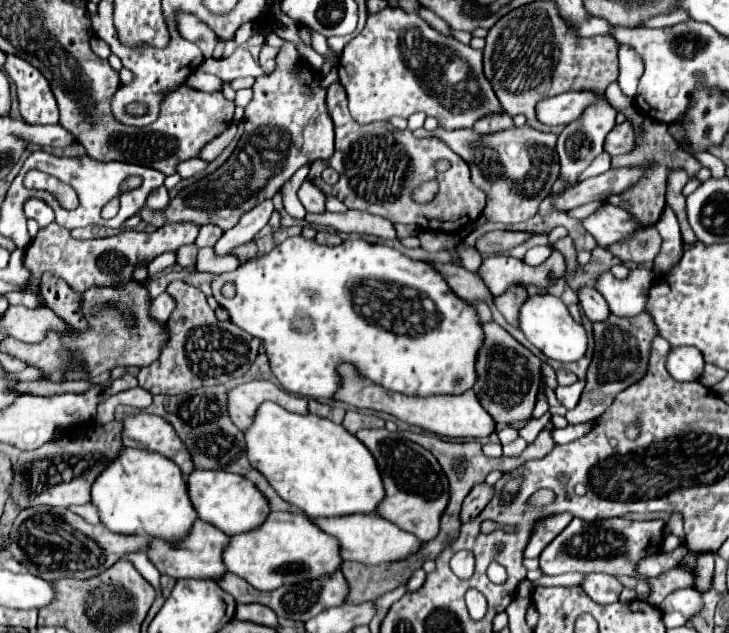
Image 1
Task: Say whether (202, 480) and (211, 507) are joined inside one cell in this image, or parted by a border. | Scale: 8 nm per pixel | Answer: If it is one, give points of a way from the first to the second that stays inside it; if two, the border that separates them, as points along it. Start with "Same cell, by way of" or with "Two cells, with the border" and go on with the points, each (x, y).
Same cell, by way of (205, 491)

